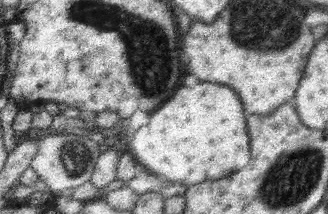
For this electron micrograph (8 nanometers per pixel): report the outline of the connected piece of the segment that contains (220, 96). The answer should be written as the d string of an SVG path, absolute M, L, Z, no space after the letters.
M200 82L196 86L182 86L164 108L150 116L150 122L129 135L129 152L135 156L143 171L162 175L171 183L187 185L204 182L208 178L224 178L238 172L250 160L250 138L246 130L246 109L239 93L222 84Z

